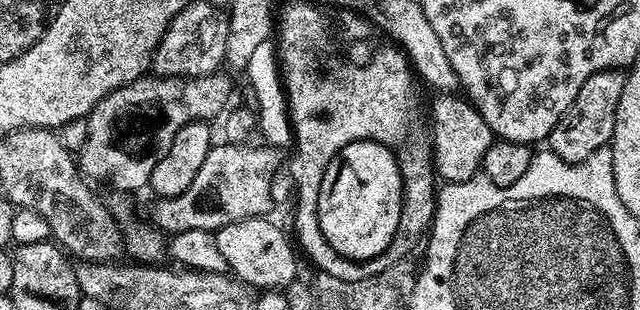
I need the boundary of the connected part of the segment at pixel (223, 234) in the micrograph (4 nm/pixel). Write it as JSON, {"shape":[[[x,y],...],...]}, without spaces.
{"shape":[[[263,216],[243,218],[225,228],[214,231],[217,249],[225,255],[228,271],[248,287],[261,286],[264,291],[278,291],[287,288],[295,278],[296,247],[292,239],[282,234],[277,227]]]}

